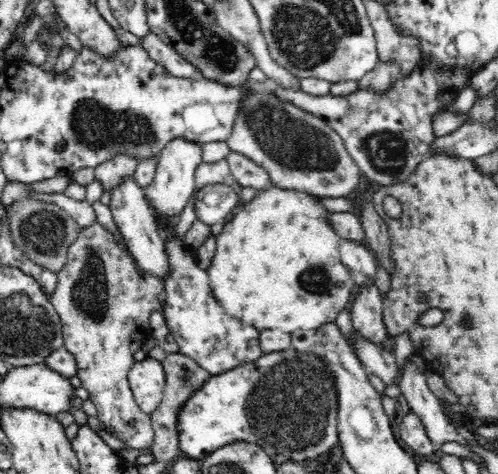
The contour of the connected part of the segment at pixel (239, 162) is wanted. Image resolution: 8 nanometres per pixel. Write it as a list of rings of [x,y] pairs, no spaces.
[[[231,152],[227,158],[232,176],[242,187],[256,188],[256,190],[268,190],[274,184],[264,168],[242,154]]]

